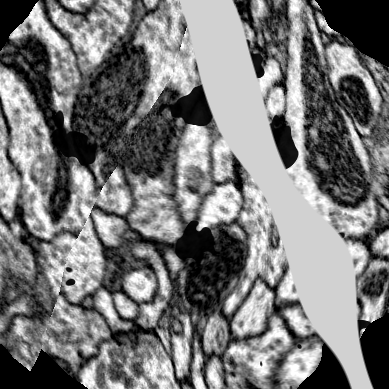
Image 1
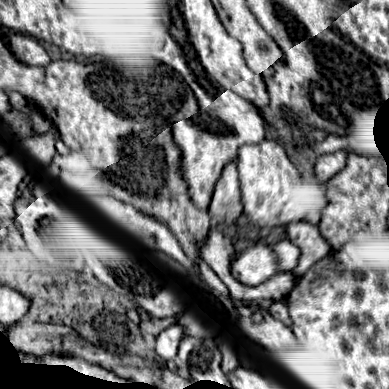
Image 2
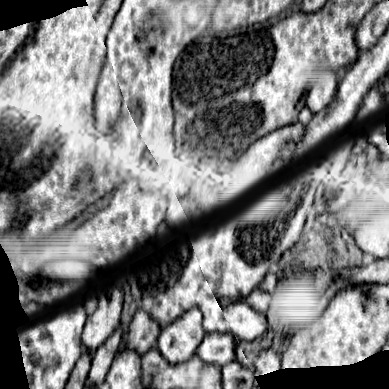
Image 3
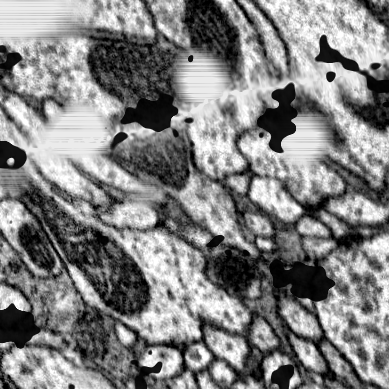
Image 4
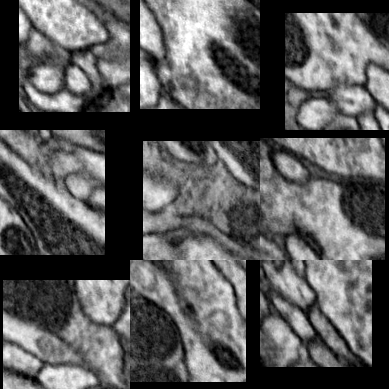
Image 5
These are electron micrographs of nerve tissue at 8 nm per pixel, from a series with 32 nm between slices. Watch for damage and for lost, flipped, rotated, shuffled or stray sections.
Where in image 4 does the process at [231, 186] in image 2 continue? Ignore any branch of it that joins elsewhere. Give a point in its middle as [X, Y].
[240, 183]

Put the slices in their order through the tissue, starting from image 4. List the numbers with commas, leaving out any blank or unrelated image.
4, 3, 5, 1, 2

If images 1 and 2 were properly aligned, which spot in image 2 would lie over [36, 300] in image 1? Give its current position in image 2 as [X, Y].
[320, 165]

